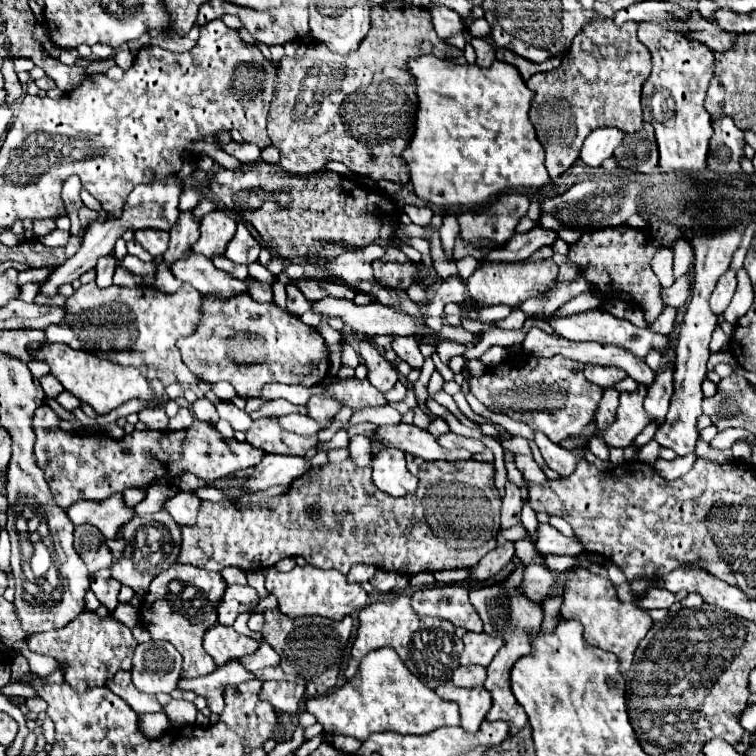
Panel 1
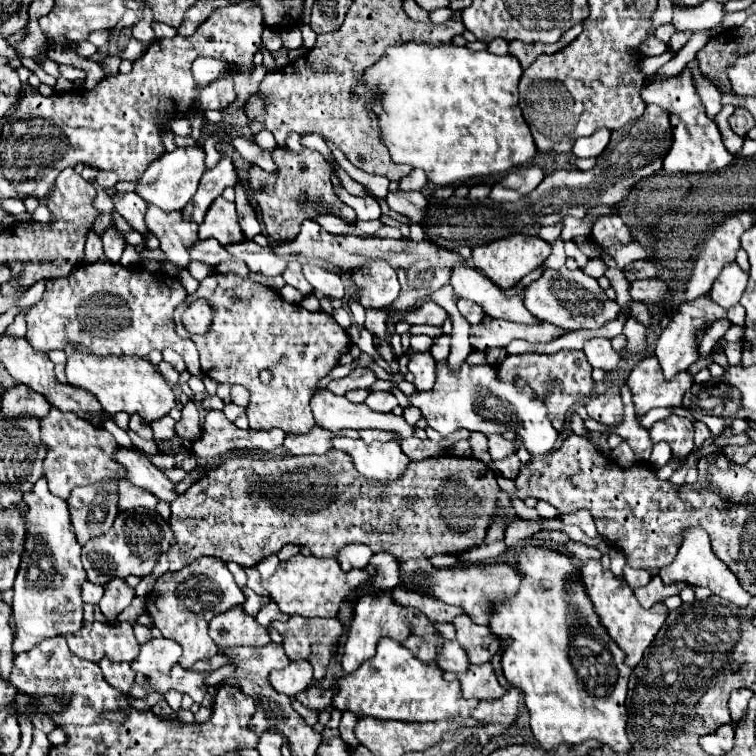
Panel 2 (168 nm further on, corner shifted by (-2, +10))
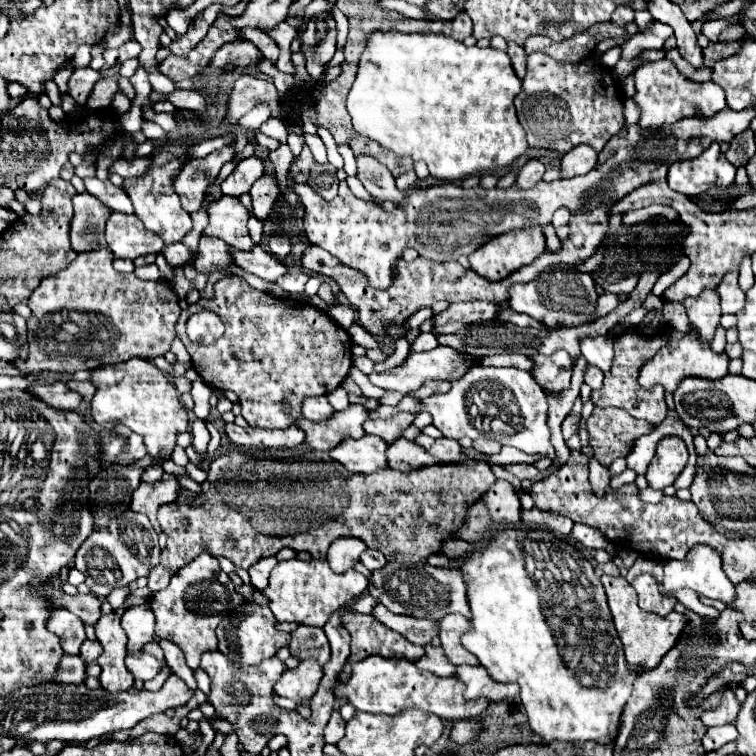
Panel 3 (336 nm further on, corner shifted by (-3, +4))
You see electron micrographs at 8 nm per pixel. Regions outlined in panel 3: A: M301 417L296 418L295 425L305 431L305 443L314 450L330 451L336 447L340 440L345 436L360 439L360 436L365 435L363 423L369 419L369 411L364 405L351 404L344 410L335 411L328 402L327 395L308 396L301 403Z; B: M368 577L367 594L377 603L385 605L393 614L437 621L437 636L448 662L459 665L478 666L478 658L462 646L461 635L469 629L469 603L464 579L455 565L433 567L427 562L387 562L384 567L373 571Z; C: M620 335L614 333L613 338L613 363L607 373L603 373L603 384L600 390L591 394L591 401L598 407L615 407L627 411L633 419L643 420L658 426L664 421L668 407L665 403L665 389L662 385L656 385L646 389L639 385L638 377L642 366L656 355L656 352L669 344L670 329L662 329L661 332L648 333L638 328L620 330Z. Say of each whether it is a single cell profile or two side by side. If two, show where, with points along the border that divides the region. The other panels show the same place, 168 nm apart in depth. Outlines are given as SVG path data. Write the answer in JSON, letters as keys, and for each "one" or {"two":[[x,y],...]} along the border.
{"A":{"two":[[335,411],[327,418],[319,421],[309,420],[301,416]]},"B":{"two":[[436,620],[451,613],[461,614],[468,620]]},"C":"one"}

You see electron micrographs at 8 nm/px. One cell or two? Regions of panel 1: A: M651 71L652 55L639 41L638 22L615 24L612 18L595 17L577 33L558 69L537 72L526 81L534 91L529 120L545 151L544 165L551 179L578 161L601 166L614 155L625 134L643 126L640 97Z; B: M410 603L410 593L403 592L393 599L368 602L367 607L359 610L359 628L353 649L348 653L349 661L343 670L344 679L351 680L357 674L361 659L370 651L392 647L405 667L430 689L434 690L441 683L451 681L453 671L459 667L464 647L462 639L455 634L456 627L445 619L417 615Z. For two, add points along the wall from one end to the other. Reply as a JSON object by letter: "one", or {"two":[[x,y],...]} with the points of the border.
{"A":{"two":[[624,134],[613,125],[602,125],[595,128],[582,142],[579,160]]},"B":"one"}

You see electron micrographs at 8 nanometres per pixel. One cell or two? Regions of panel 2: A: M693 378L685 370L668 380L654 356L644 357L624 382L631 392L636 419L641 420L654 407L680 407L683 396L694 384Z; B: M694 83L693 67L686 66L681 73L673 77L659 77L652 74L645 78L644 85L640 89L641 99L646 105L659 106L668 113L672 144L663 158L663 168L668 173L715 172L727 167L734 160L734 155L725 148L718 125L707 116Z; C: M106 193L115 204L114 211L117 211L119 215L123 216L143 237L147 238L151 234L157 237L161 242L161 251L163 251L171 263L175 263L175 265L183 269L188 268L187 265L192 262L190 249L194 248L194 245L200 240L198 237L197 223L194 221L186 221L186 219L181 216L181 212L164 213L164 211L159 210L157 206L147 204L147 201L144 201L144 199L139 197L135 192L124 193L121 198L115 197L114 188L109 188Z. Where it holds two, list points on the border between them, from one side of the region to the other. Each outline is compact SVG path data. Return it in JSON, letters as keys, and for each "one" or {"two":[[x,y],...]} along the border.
{"A":"one","B":"one","C":{"two":[[148,204],[144,216],[146,227],[151,233]]}}

